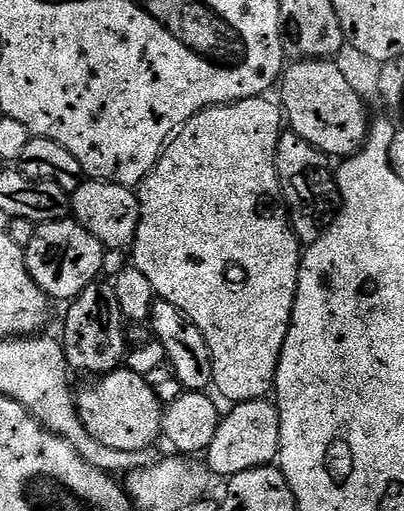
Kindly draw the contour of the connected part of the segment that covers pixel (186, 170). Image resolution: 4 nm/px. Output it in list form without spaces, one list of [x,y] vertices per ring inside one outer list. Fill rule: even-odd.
[[[261,97],[243,99],[237,103],[225,103],[218,107],[207,107],[204,111],[198,112],[189,123],[184,124],[172,136],[170,142],[161,151],[160,159],[153,165],[152,172],[147,175],[143,183],[139,184],[140,220],[136,240],[132,242],[130,248],[131,266],[136,267],[138,273],[145,275],[146,281],[150,281],[150,285],[156,290],[159,298],[165,299],[170,305],[177,307],[206,339],[206,345],[212,354],[212,387],[221,400],[223,400],[222,398],[229,399],[227,402],[232,405],[263,399],[273,394],[280,350],[286,341],[286,333],[290,329],[292,320],[302,258],[302,244],[292,231],[292,225],[280,193],[280,178],[276,172],[276,146],[286,120],[279,102],[272,100],[271,103],[270,100],[271,98]],[[231,263],[244,274],[241,279],[236,279],[233,283],[228,280],[227,275],[228,266]]]

